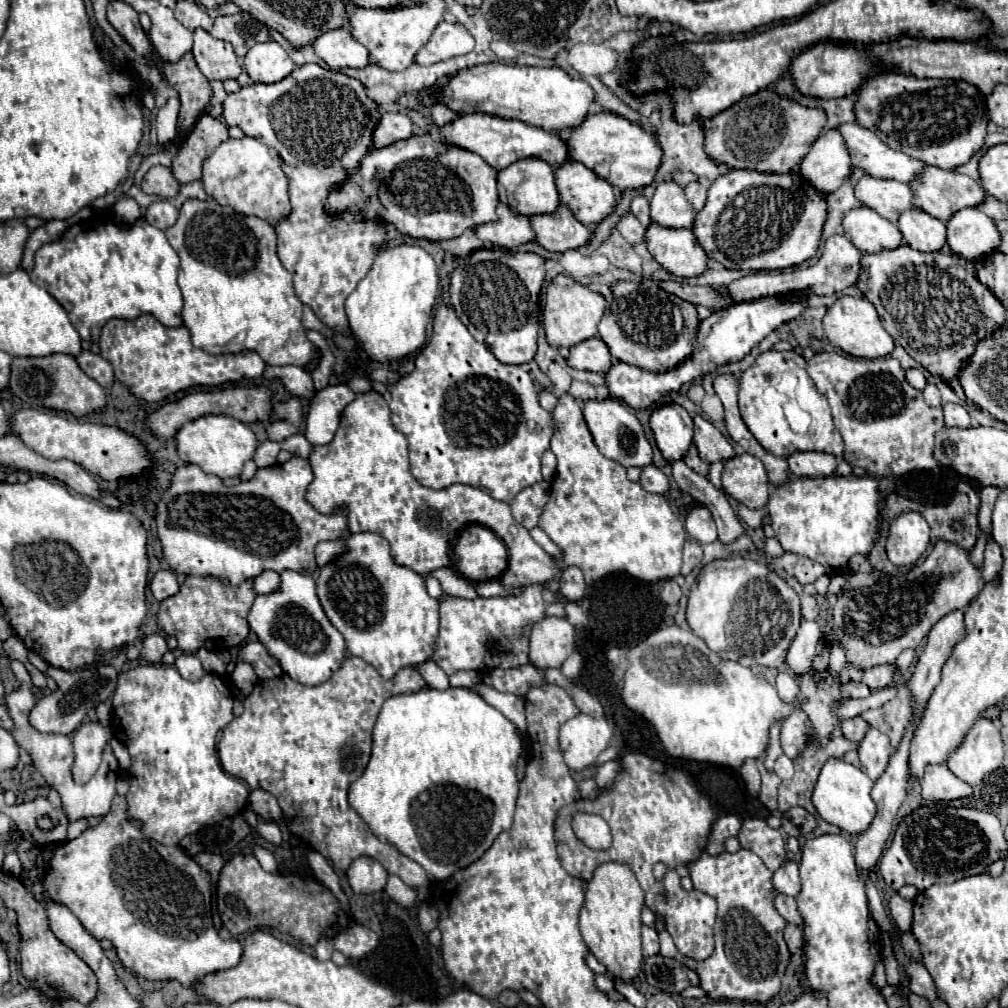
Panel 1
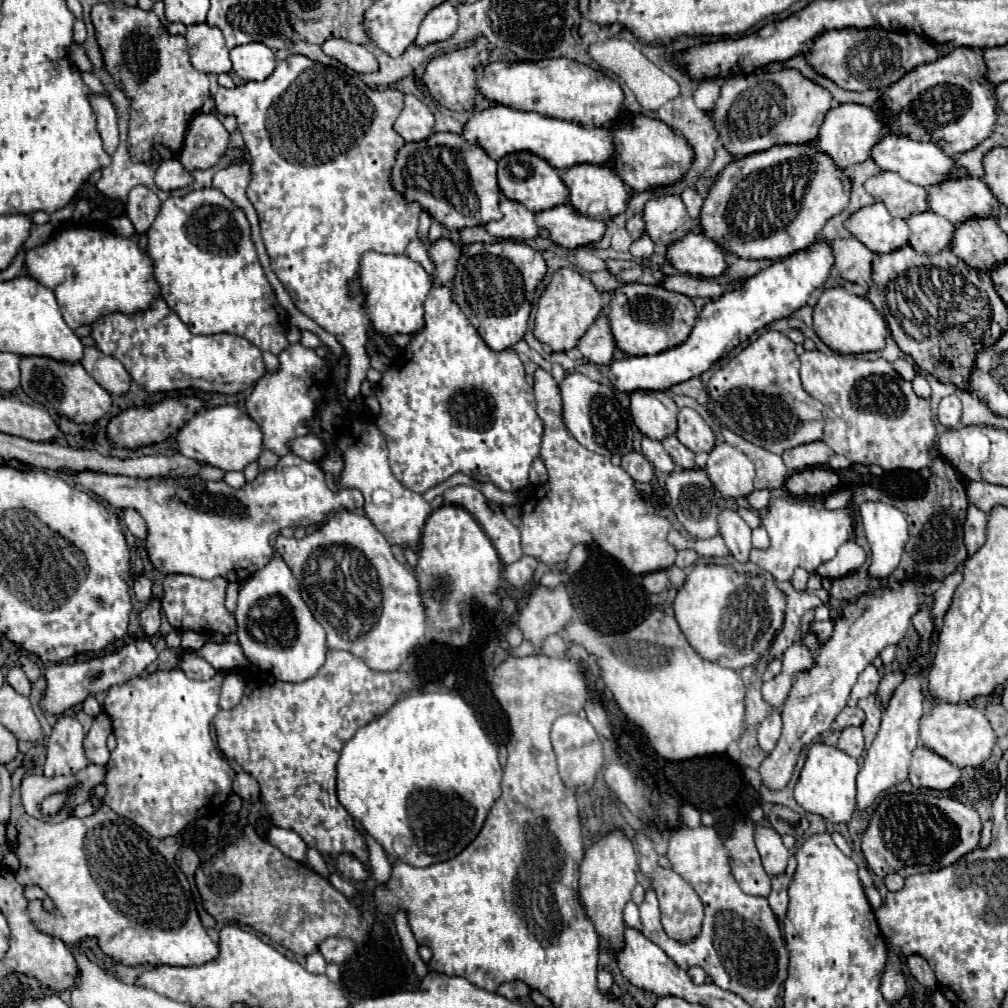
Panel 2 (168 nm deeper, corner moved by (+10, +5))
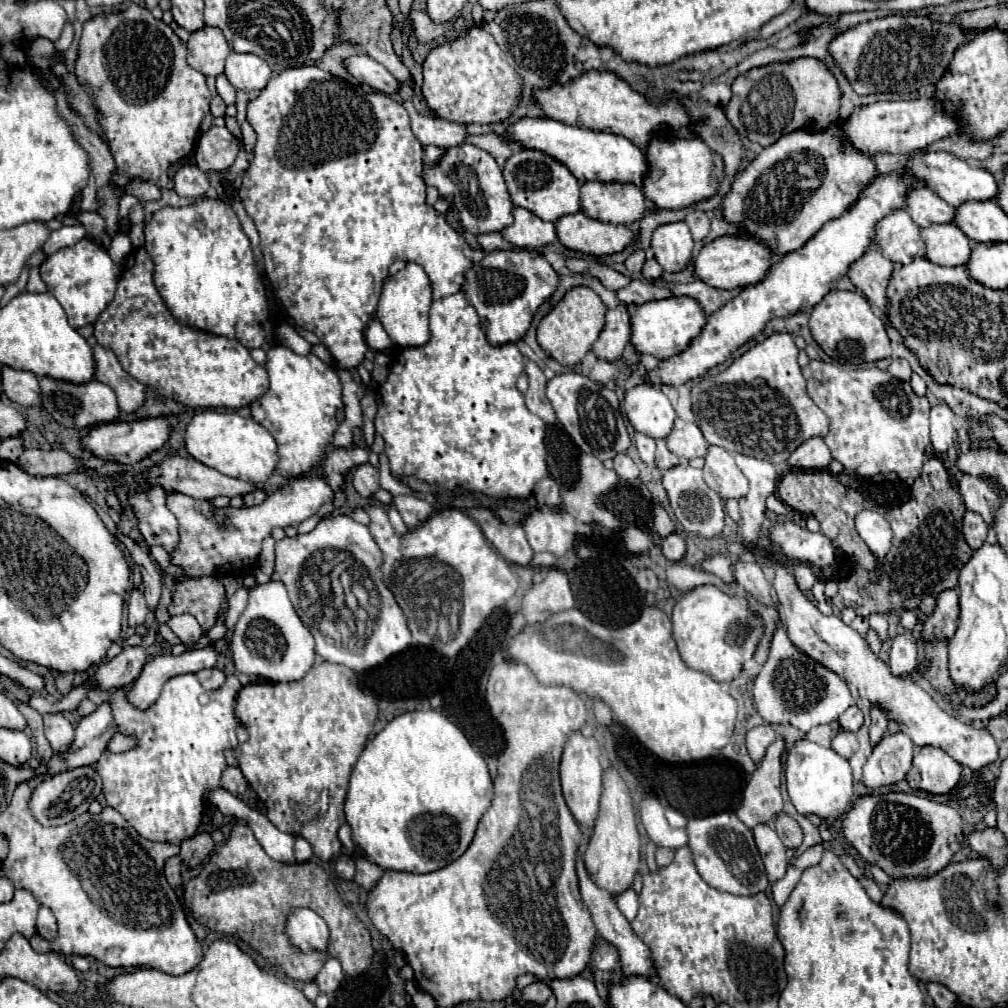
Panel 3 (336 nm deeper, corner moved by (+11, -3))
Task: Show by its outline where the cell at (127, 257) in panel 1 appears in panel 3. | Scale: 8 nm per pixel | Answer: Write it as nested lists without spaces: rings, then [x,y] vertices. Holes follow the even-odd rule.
[[[87,238],[79,240],[73,246],[57,250],[41,264],[41,278],[47,284],[49,292],[63,306],[71,328],[95,324],[97,316],[111,304],[119,276],[121,276],[121,266],[111,260],[105,248],[97,246]]]

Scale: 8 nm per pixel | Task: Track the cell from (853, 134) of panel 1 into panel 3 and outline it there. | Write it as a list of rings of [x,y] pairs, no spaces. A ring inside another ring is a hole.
[[[915,152],[905,162],[905,168],[909,168],[913,176],[921,176],[929,190],[937,192],[937,196],[953,206],[959,206],[967,200],[989,200],[997,194],[997,182],[985,168],[975,168],[949,152]]]

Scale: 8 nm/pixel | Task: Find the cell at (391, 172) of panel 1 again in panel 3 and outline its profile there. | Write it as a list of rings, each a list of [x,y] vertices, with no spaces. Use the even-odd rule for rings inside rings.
[[[459,144],[457,148],[447,148],[445,154],[433,162],[431,166],[423,164],[423,174],[427,186],[435,186],[439,196],[447,200],[459,216],[463,228],[471,234],[485,234],[485,232],[501,232],[509,224],[513,224],[513,204],[507,194],[501,168],[493,160],[493,156],[477,146]]]

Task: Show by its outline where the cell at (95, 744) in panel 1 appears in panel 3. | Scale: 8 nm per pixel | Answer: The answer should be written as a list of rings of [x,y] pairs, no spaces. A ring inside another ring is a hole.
[[[45,714],[45,734],[55,754],[63,754],[73,746],[75,728],[63,714]]]

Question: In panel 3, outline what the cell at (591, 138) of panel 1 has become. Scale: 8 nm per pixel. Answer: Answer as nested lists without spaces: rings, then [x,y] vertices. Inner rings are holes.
[[[653,136],[645,148],[647,172],[641,192],[655,208],[679,210],[715,194],[723,178],[723,162],[699,138],[685,136]]]

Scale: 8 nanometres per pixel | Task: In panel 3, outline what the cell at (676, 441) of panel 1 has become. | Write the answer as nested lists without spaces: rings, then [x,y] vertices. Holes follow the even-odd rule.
[[[645,382],[633,386],[627,390],[623,406],[631,426],[637,432],[655,440],[669,436],[675,422],[675,410],[659,386]]]

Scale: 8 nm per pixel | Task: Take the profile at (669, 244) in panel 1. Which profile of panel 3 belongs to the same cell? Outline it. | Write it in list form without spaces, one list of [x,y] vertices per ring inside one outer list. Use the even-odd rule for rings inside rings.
[[[723,236],[709,244],[705,244],[699,252],[699,256],[693,262],[693,274],[701,282],[713,286],[713,288],[743,288],[749,284],[757,284],[763,280],[767,270],[771,268],[773,254],[769,248],[759,244],[755,238],[739,238],[739,236]]]

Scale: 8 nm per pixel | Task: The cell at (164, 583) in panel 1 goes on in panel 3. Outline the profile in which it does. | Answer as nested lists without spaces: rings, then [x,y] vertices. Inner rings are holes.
[[[135,588],[129,596],[129,626],[139,626],[145,622],[149,614],[149,608],[145,604],[145,598],[143,598],[143,590]]]

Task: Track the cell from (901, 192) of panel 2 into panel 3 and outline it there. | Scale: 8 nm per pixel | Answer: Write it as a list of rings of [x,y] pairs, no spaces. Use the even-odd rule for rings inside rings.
[[[917,188],[917,192],[909,192],[909,200],[905,200],[903,210],[909,212],[913,222],[921,228],[927,228],[931,224],[951,222],[955,216],[955,208],[943,202],[929,188]]]

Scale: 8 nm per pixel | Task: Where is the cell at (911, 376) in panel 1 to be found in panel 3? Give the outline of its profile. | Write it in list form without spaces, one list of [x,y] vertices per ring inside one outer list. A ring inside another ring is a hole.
[[[893,360],[891,366],[889,366],[889,374],[895,376],[895,378],[899,378],[899,380],[909,382],[909,378],[911,378],[909,362],[907,362],[907,360]]]

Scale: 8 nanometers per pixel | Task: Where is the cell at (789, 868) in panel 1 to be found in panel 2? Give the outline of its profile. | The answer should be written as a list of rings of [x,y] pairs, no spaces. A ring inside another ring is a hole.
[[[756,826],[756,848],[762,856],[762,866],[768,876],[778,876],[786,870],[788,864],[788,848],[782,844],[782,836],[772,826]]]

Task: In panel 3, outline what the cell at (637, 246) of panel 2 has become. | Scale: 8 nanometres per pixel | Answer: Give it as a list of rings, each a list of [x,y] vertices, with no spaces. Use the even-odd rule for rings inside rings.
[[[649,254],[647,256],[647,260],[645,260],[645,264],[643,264],[643,270],[641,270],[641,274],[647,278],[647,280],[651,280],[651,278],[659,278],[661,276],[661,272],[663,272],[663,268],[657,264],[657,260]]]

